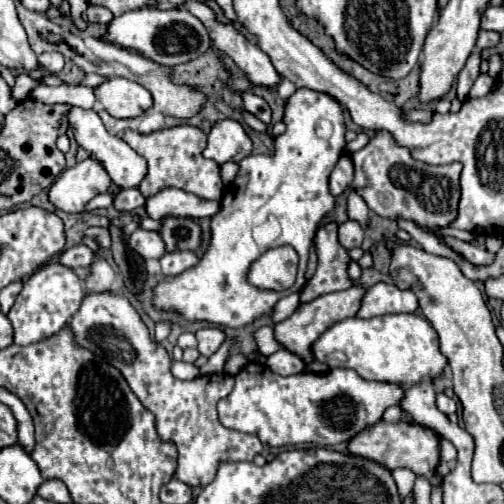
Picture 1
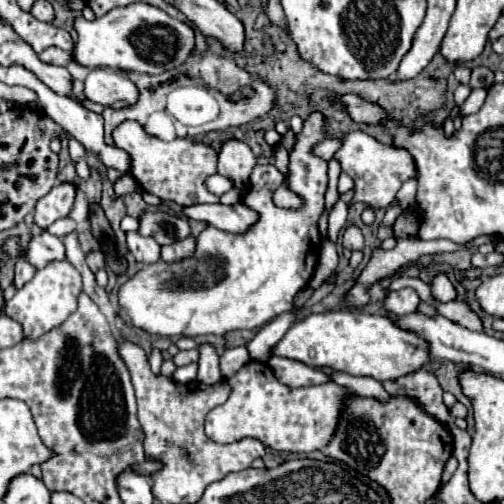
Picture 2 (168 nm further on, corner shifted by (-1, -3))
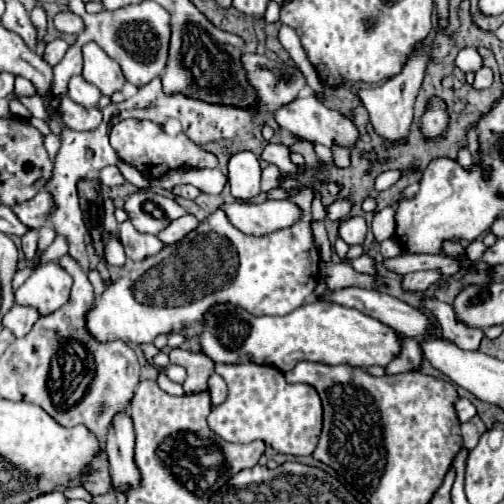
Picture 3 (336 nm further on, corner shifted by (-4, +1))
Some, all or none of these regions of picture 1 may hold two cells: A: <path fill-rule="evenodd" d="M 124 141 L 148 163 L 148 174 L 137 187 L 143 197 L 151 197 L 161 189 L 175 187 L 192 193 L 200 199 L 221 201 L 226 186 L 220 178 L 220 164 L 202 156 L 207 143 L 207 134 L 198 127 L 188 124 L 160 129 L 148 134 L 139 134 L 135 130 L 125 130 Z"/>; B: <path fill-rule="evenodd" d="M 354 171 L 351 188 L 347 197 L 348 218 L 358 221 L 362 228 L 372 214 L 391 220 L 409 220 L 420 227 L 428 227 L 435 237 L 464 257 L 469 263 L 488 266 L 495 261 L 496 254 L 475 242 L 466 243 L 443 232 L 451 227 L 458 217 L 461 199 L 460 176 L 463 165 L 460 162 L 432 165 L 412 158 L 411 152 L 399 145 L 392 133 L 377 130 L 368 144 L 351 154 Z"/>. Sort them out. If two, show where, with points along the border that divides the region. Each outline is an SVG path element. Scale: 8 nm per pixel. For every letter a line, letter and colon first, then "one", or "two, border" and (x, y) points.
A: one
B: two, border (351, 188), (365, 202), (370, 213)

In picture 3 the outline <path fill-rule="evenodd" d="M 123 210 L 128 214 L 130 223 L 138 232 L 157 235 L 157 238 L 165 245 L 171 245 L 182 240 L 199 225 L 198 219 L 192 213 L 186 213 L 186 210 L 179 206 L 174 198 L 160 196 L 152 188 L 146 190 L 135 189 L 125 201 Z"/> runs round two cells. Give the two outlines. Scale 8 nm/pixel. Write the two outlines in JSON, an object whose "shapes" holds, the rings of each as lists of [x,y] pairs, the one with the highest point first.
{"shapes":[[[[152,188],[137,190],[123,206],[130,223],[143,234],[157,235],[173,220],[185,216],[186,210],[174,198],[160,196]]],[[[187,213],[185,216],[178,218],[178,220],[173,220],[169,226],[157,234],[157,238],[165,245],[171,245],[185,238],[185,236],[195,230],[198,225],[198,219],[192,213]]]]}

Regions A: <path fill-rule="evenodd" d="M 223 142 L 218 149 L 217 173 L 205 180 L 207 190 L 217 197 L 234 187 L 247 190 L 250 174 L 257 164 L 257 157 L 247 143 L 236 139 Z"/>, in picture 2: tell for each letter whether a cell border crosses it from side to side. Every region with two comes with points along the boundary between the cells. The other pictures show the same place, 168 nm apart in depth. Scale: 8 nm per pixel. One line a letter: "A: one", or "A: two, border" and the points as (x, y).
A: two, border (217, 173), (224, 175), (232, 183), (233, 187)

